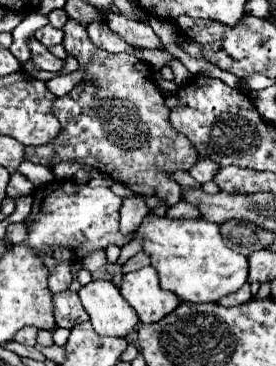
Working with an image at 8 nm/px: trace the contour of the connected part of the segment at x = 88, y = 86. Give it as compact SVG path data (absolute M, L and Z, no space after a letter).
M67 19L65 27L65 39L63 45L67 49L69 55L73 55L79 65L85 67L85 79L67 95L57 99L57 105L53 105L53 113L57 113L57 117L61 117L61 137L57 137L57 141L51 141L49 145L43 147L29 147L29 153L25 153L25 159L31 163L39 163L45 165L49 169L57 167L61 161L79 161L83 167L99 167L101 173L105 173L107 177L115 179L117 183L123 185L149 185L155 191L155 197L159 197L167 207L175 205L181 201L181 187L169 179L165 173L167 171L175 171L175 169L183 169L189 171L197 157L197 151L193 149L193 145L189 145L189 139L181 133L177 133L173 129L173 125L169 125L169 113L171 109L165 105L165 97L159 91L159 87L155 85L155 81L151 79L151 67L147 63L143 63L141 59L137 59L135 55L127 55L127 53L109 53L97 45L93 45L93 41L87 35L87 27L75 19Z

